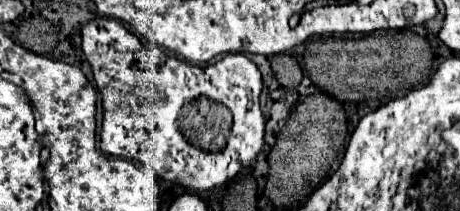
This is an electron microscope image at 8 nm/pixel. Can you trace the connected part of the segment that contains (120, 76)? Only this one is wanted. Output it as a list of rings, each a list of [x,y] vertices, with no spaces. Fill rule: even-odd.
[[[97,18],[85,24],[81,38],[83,54],[93,68],[93,78],[99,88],[96,103],[97,148],[101,133],[101,150],[105,154],[156,167],[158,177],[179,184],[189,192],[201,192],[223,186],[227,180],[239,176],[241,166],[251,168],[263,152],[265,118],[259,108],[259,92],[263,84],[259,68],[247,56],[227,54],[219,62],[207,66],[181,62],[167,54],[161,54],[159,58],[121,22],[109,18]],[[185,138],[201,150],[199,158],[197,148],[189,146]]]

